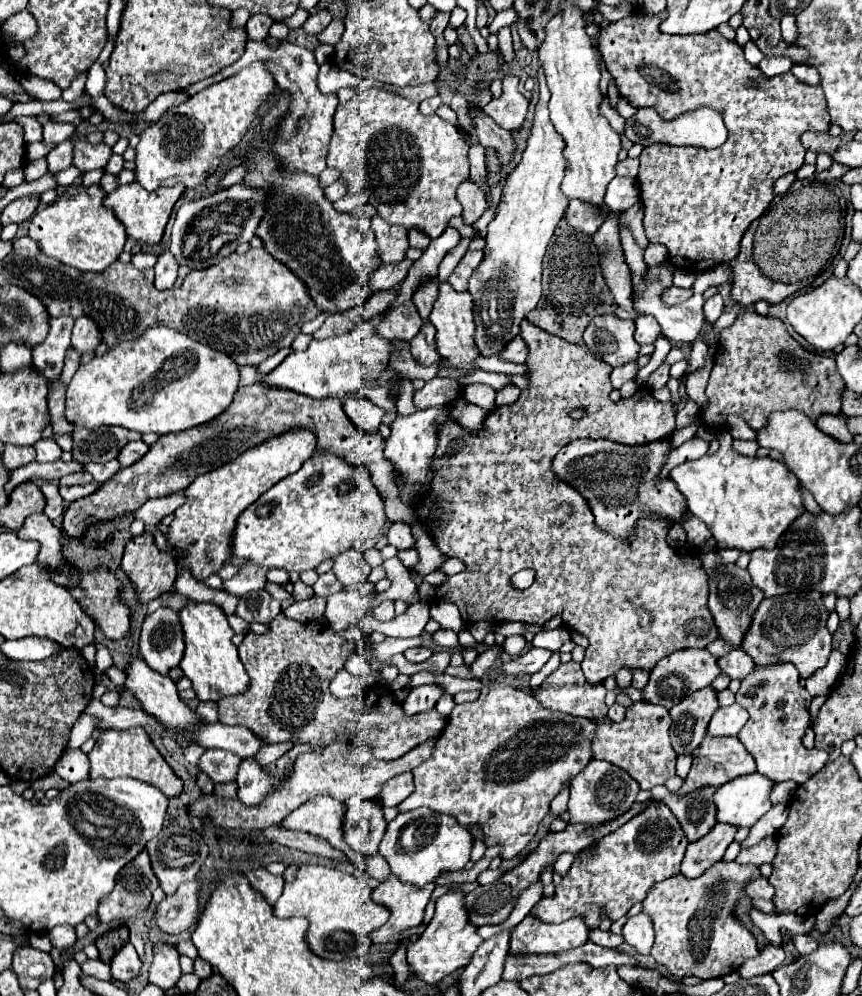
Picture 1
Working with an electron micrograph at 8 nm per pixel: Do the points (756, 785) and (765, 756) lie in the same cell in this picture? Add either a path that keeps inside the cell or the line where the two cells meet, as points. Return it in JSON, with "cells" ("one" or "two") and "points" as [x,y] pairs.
{"cells":"two","points":[[757,771],[760,774],[762,774],[763,777],[769,778],[773,783]]}

